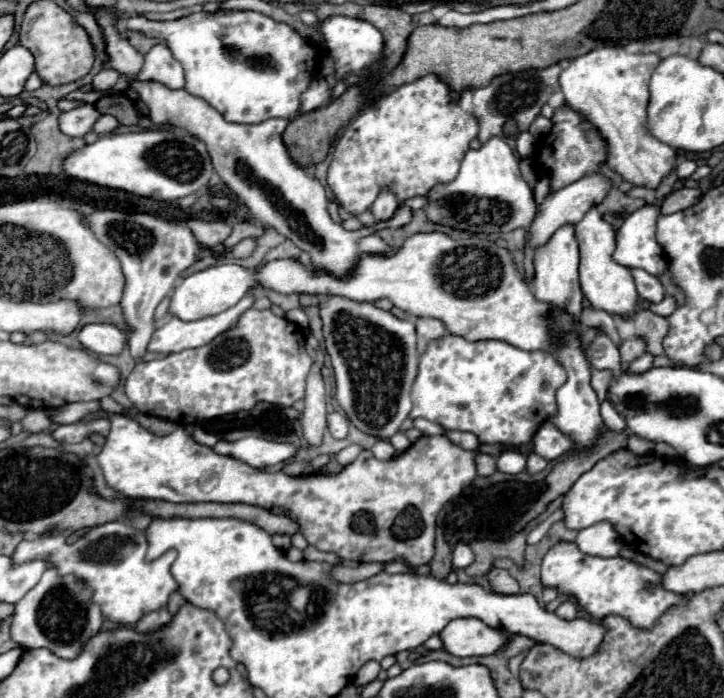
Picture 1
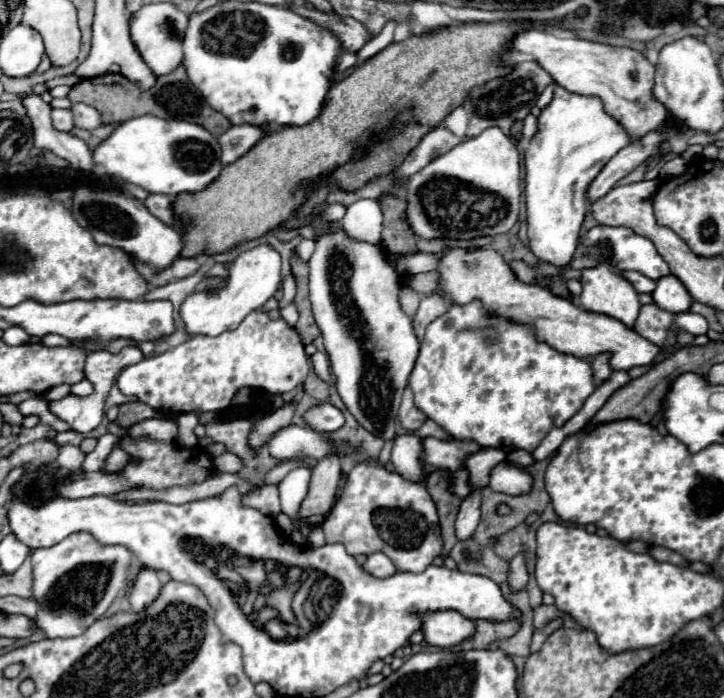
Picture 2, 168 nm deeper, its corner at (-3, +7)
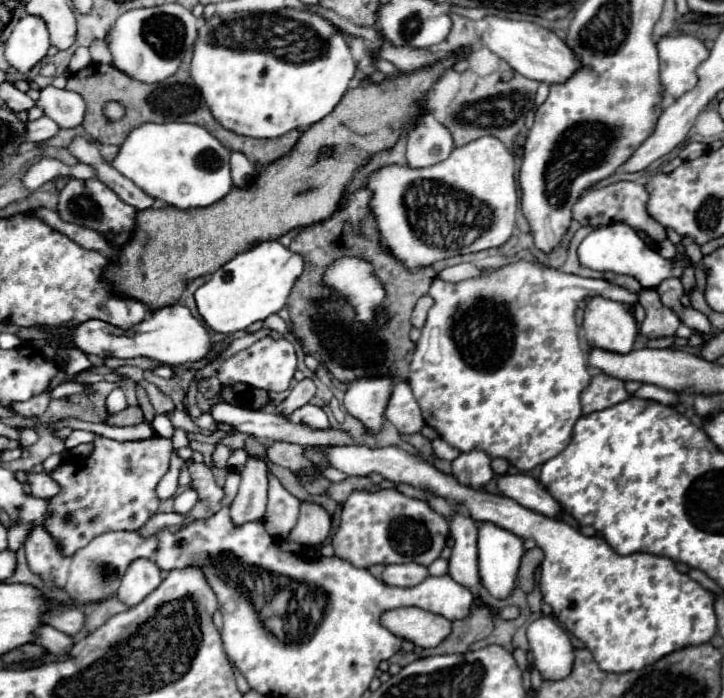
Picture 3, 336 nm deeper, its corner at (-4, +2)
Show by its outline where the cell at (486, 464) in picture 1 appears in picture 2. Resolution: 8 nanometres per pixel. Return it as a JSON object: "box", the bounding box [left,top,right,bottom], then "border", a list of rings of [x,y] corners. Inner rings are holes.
{"box":[489,461,533,495],"border":[[[503,461],[491,471],[489,487],[505,495],[525,495],[533,487],[533,475],[521,467]]]}

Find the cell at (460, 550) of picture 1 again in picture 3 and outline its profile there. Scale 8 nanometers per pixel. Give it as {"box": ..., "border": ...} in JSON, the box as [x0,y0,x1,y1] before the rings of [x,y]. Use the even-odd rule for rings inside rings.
{"box":[452,450,494,490],"border":[[[478,450],[460,454],[452,462],[452,474],[460,484],[472,490],[482,490],[484,484],[488,484],[494,478],[492,458],[486,452],[478,452]]]}

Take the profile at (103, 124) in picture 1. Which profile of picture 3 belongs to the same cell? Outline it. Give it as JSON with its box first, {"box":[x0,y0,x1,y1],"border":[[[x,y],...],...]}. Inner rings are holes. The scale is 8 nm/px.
{"box":[36,86,86,128],"border":[[[46,86],[44,90],[40,90],[40,100],[36,104],[44,108],[46,116],[58,122],[60,128],[80,126],[86,112],[86,104],[80,94],[74,94],[70,90],[58,90],[54,86]]]}

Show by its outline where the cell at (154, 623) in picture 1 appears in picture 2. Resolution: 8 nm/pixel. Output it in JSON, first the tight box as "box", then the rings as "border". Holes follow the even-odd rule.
{"box":[127,567,161,613],"border":[[[143,567],[129,587],[127,599],[131,603],[131,609],[135,613],[141,613],[159,595],[159,589],[161,589],[161,581],[157,579],[157,571]]]}

